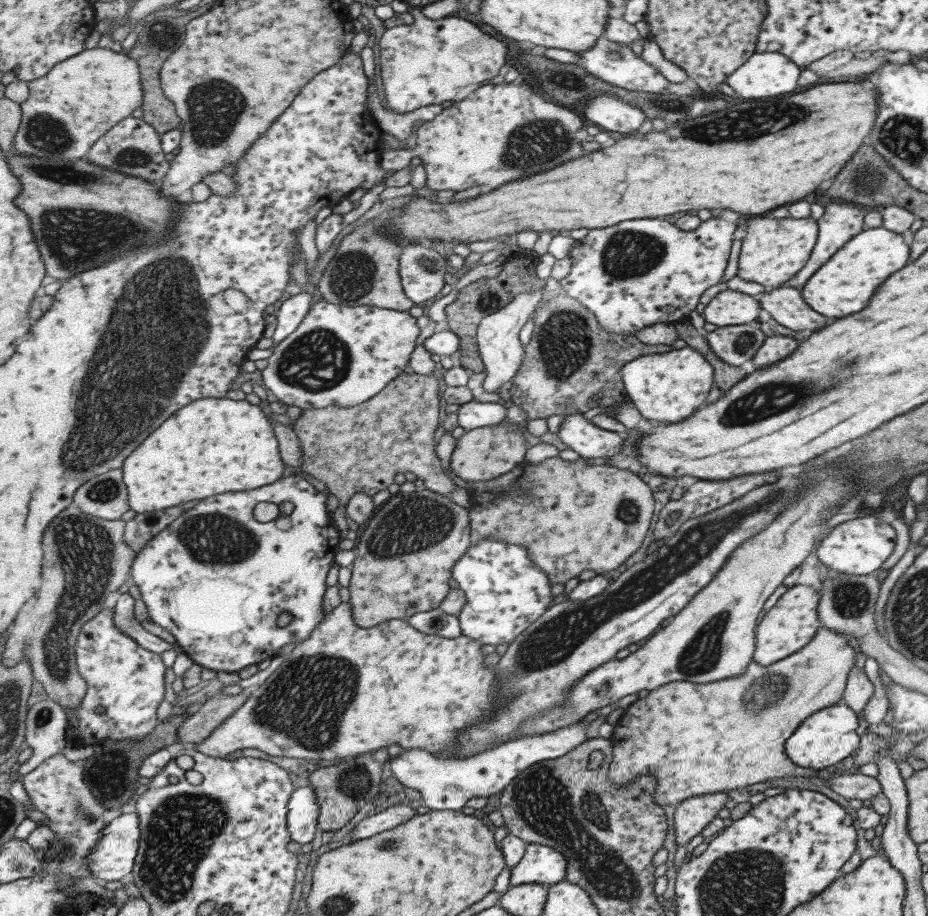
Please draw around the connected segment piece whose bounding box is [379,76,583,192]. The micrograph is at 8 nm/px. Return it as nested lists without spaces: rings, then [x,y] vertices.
[[[519,76],[515,84],[481,86],[475,92],[471,92],[465,100],[441,109],[433,119],[423,121],[418,126],[414,148],[381,150],[379,167],[385,172],[395,172],[408,166],[412,159],[417,159],[425,173],[425,186],[431,190],[459,192],[471,186],[479,186],[481,192],[489,192],[503,186],[509,180],[531,176],[535,172],[555,168],[567,160],[581,156],[581,144],[575,138],[575,134],[583,126],[583,120],[566,106],[557,106],[548,102],[546,98],[541,98],[528,79]]]

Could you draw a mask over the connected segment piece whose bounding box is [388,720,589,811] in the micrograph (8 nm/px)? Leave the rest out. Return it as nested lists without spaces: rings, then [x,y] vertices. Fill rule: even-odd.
[[[577,720],[575,724],[571,726],[564,726],[545,734],[533,734],[527,736],[519,736],[513,740],[507,740],[507,742],[501,742],[497,746],[487,749],[486,751],[479,752],[470,757],[463,758],[437,758],[436,755],[432,755],[430,752],[419,750],[418,748],[410,748],[409,750],[403,750],[399,755],[388,759],[391,770],[391,776],[396,778],[402,786],[407,788],[415,788],[420,793],[421,798],[424,801],[424,806],[429,810],[452,810],[460,811],[463,808],[463,804],[475,796],[489,797],[490,794],[501,792],[520,772],[523,772],[532,764],[539,761],[547,761],[549,759],[556,759],[563,756],[568,750],[576,747],[578,744],[585,742],[585,729],[587,725],[583,725],[580,720]]]

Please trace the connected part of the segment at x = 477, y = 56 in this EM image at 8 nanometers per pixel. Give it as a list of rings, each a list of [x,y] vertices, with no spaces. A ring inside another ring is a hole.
[[[407,7],[407,13],[412,16],[413,23],[409,26],[395,26],[380,30],[379,39],[379,80],[387,106],[396,113],[411,112],[419,106],[427,104],[441,104],[445,100],[453,100],[459,88],[479,84],[491,80],[499,68],[505,64],[505,50],[507,46],[487,34],[483,34],[477,26],[461,18],[444,17],[430,20],[421,15],[420,7]]]

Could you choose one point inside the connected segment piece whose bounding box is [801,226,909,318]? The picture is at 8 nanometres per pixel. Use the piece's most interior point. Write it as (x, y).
(843, 285)

